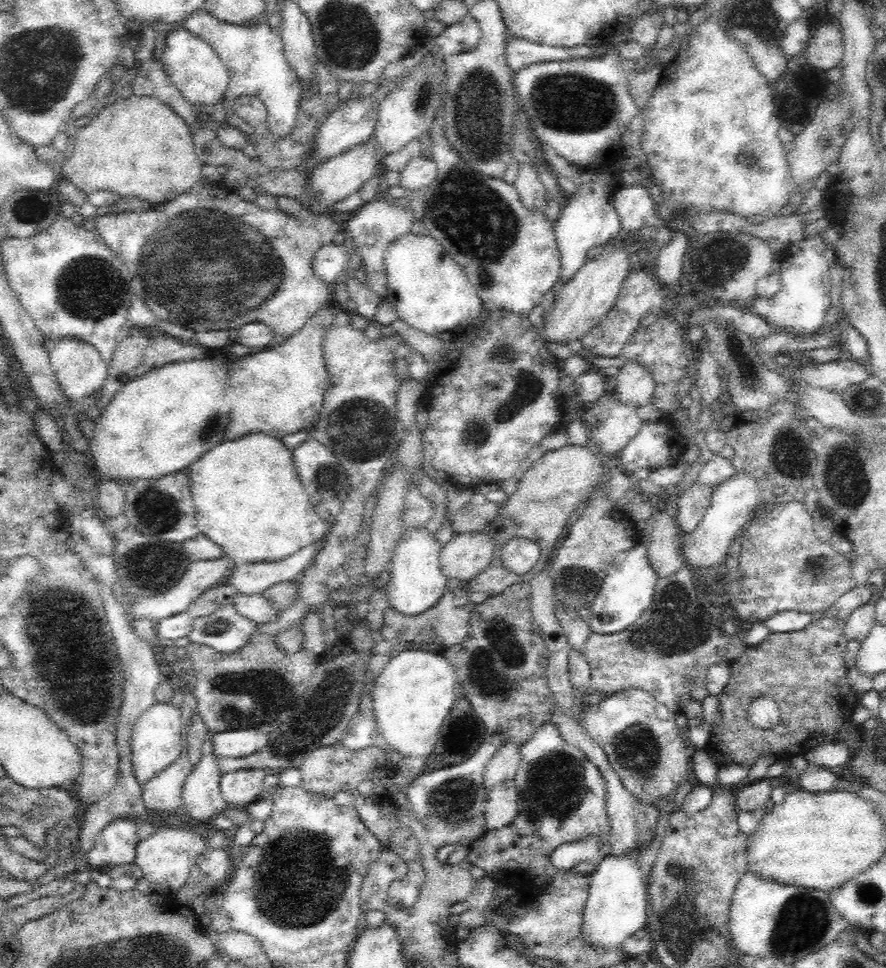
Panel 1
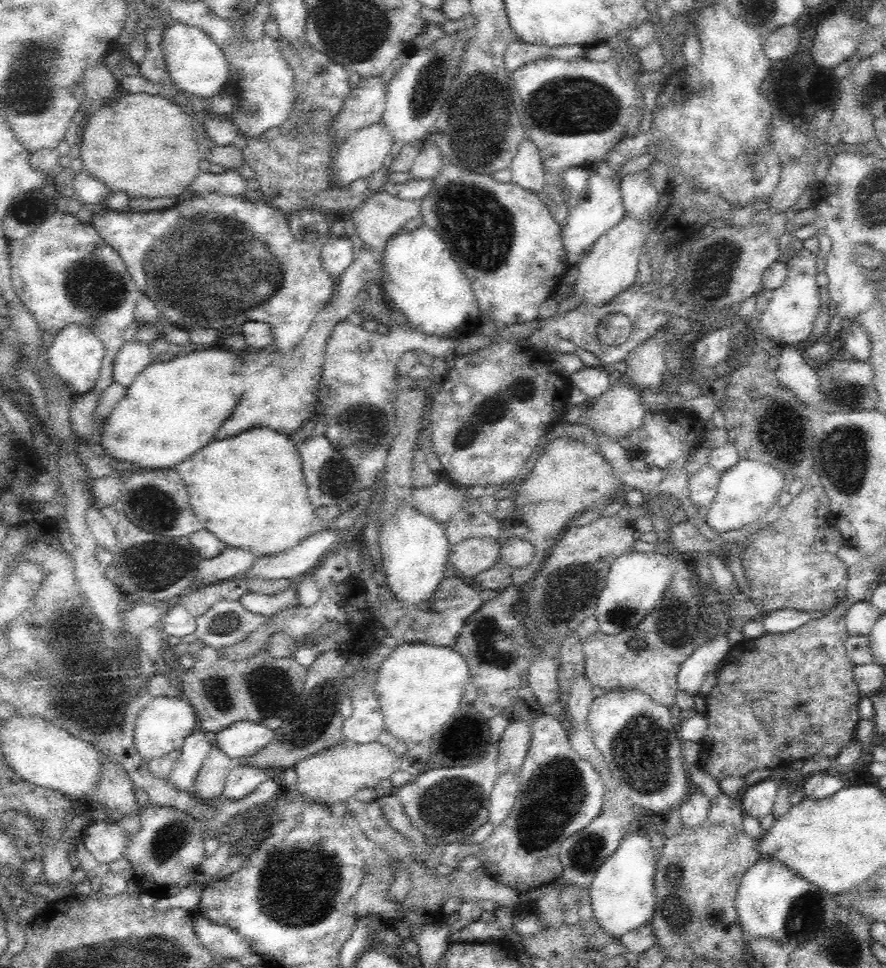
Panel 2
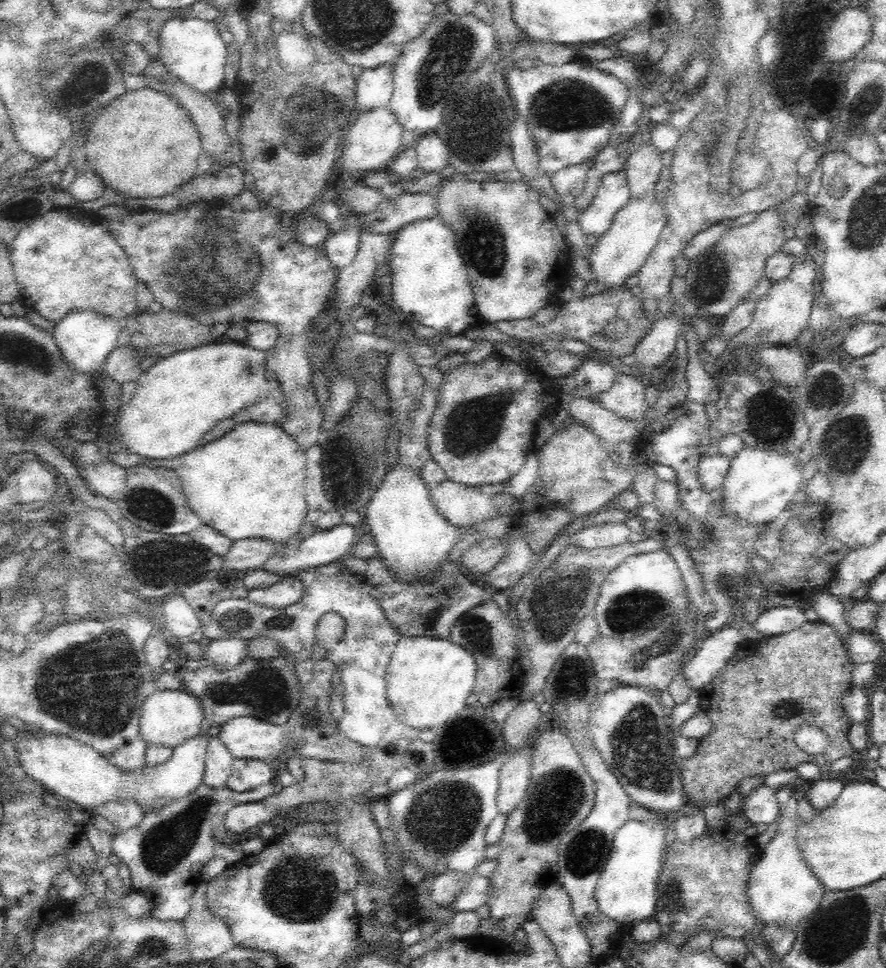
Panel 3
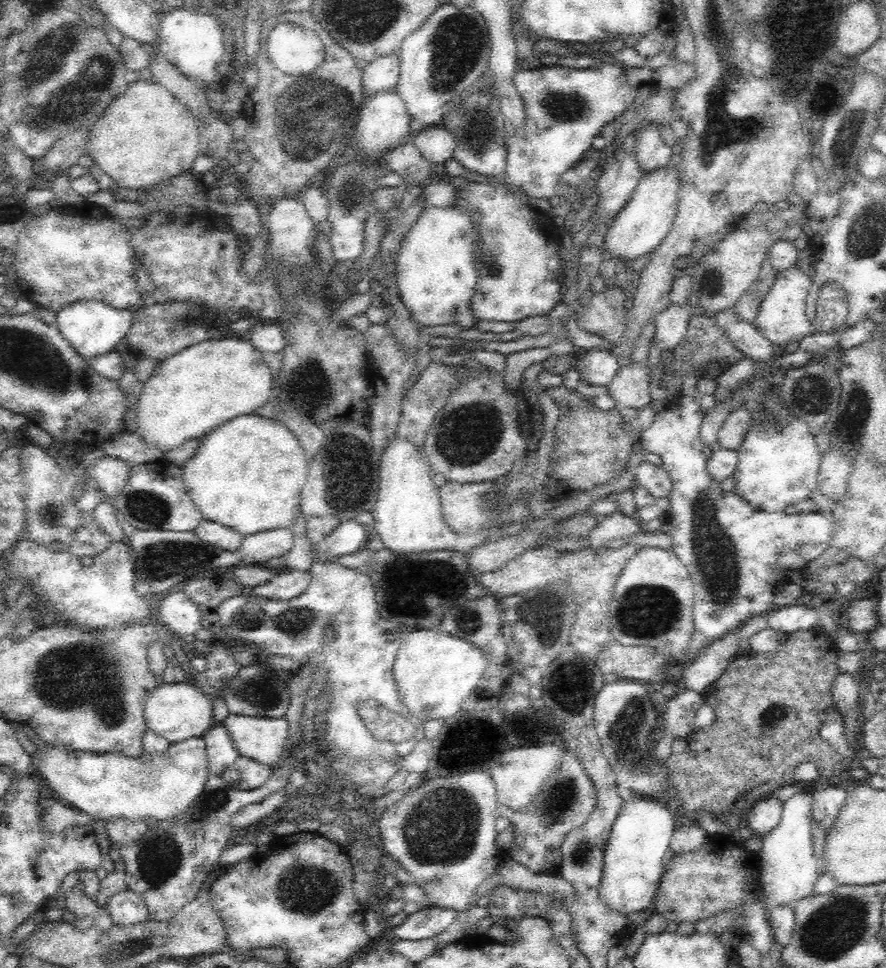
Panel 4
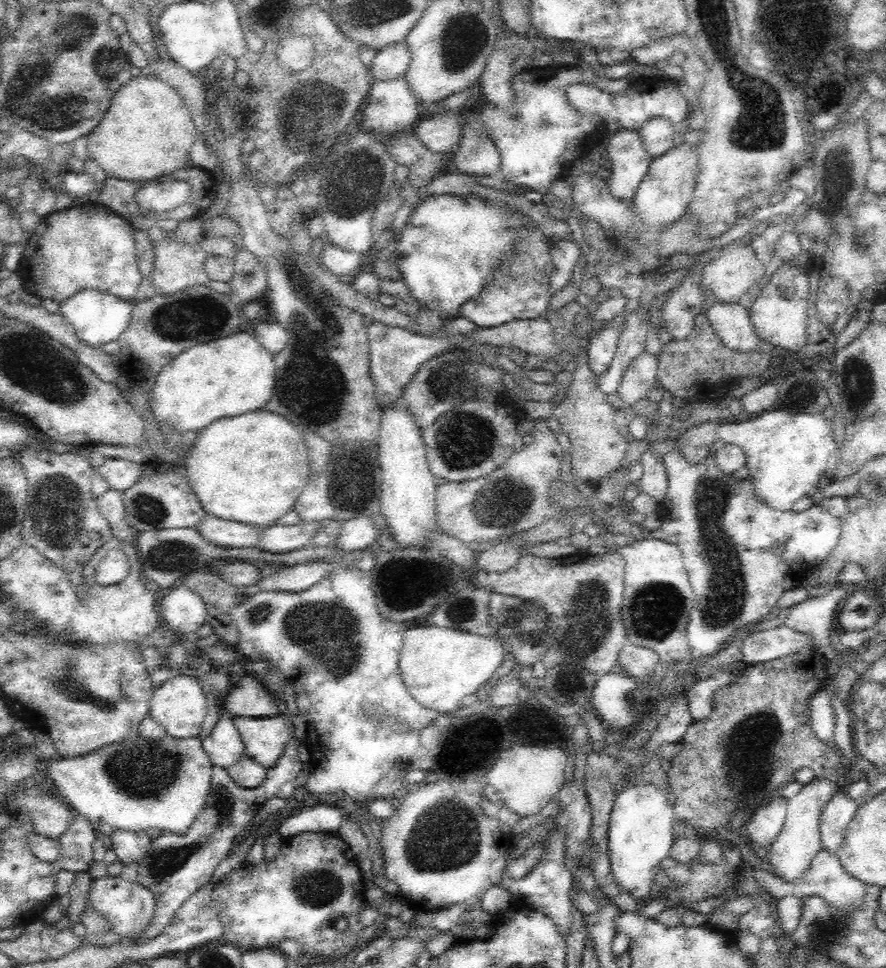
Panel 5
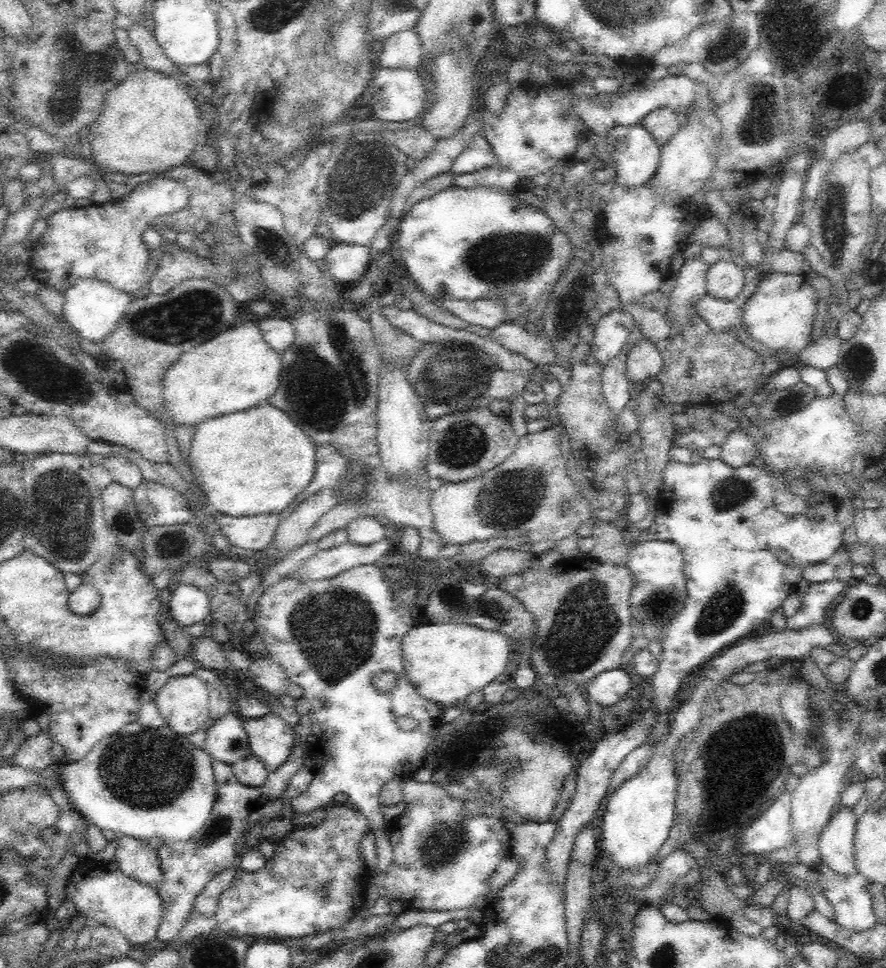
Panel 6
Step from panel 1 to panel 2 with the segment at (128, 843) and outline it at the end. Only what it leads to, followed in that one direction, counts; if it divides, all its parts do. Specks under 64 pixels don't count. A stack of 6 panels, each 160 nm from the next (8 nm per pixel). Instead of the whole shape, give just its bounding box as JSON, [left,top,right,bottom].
[84,820,129,864]

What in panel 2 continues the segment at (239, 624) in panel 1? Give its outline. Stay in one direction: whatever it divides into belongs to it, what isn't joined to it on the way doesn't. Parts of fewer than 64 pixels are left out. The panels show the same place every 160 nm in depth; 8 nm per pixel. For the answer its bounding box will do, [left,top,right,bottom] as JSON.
[194,600,270,649]

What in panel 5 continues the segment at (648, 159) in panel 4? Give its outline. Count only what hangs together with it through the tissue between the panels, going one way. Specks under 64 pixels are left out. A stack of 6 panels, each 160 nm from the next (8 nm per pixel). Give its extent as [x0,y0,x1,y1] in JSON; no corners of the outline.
[637,117,675,158]

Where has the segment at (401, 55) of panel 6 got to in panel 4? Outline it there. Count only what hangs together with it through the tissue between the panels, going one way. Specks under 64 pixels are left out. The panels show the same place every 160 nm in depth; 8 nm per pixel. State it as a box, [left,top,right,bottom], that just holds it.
[362,55,400,97]

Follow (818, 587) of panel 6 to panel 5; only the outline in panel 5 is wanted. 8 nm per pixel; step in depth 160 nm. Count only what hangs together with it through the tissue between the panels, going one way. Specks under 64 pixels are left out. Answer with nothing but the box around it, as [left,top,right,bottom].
[783,585,848,653]

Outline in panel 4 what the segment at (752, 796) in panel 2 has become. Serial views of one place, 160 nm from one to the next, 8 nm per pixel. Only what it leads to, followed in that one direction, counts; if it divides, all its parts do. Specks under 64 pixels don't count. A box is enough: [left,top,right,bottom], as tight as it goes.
[746,796,783,836]

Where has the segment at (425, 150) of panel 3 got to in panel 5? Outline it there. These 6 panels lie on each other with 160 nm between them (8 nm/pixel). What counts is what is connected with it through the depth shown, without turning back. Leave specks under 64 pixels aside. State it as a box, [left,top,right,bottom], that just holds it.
[415,110,462,154]

